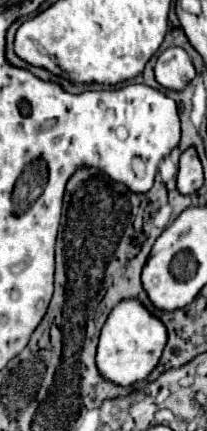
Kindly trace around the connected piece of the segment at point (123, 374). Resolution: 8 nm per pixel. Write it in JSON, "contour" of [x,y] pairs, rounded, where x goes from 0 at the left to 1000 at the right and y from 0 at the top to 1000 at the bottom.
{"contour":[[[589,698],[522,731],[464,810],[464,852],[473,865],[580,898],[628,898],[667,884],[696,884],[715,865],[763,847],[783,810],[802,800],[802,759],[734,735],[667,698]]]}

